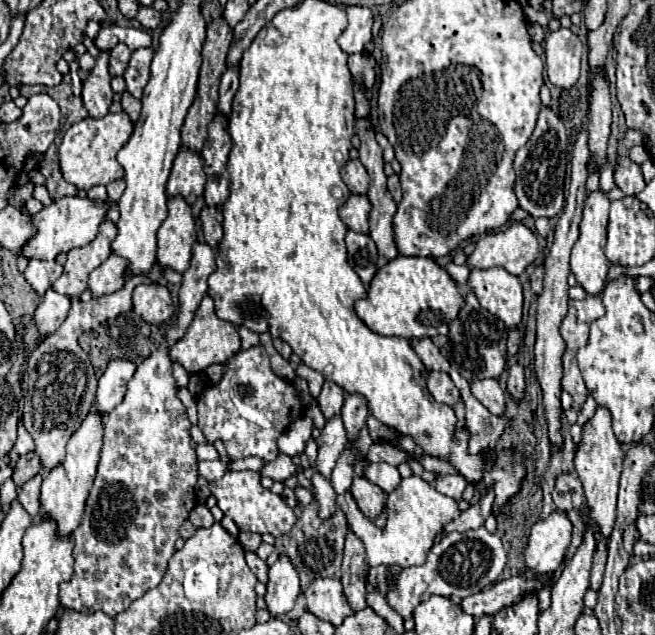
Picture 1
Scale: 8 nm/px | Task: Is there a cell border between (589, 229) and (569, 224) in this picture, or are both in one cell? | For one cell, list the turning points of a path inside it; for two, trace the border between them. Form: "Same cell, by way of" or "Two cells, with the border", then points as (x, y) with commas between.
Two cells, with the border (570, 272), (571, 251), (573, 245), (577, 242), (577, 239), (579, 238), (579, 225), (581, 224), (581, 219), (583, 216), (584, 202), (586, 196)

